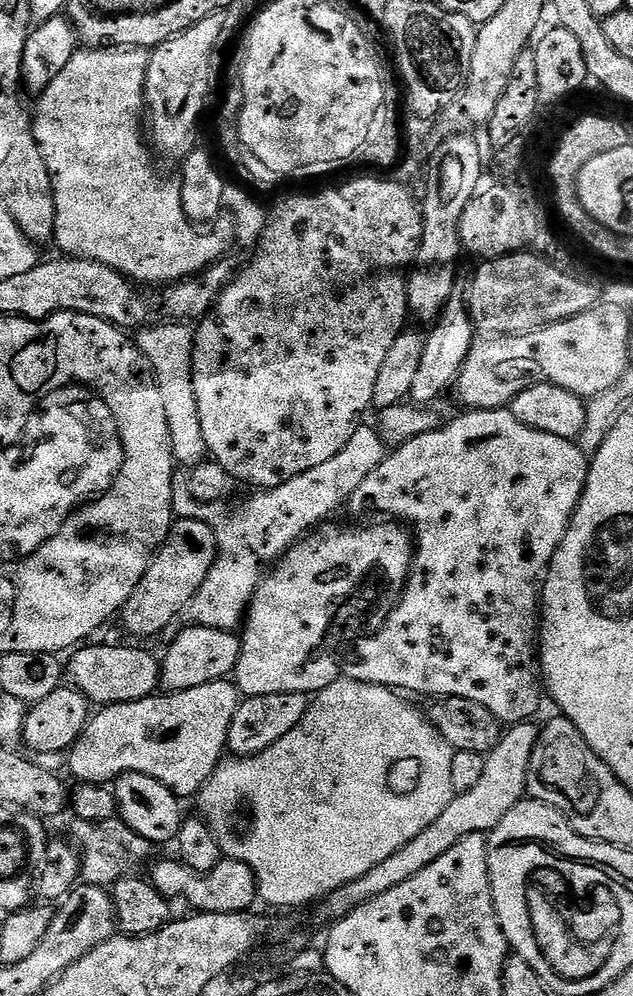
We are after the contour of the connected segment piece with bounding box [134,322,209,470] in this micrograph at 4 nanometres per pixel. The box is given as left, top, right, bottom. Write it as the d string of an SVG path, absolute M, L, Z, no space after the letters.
M157 322L139 329L134 339L141 354L148 359L148 367L156 378L156 389L158 394L162 394L162 403L166 405L172 459L179 467L181 464L184 470L190 470L209 459L206 438L202 434L202 418L198 418L198 398L194 398L193 329L184 322Z

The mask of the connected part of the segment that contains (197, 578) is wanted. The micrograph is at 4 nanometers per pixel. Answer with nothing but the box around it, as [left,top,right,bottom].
[122,518,216,636]

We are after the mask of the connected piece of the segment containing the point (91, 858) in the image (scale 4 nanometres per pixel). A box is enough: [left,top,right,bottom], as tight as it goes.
[71,818,154,889]

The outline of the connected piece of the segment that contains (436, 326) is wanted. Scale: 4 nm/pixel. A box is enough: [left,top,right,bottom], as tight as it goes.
[410,294,478,406]

